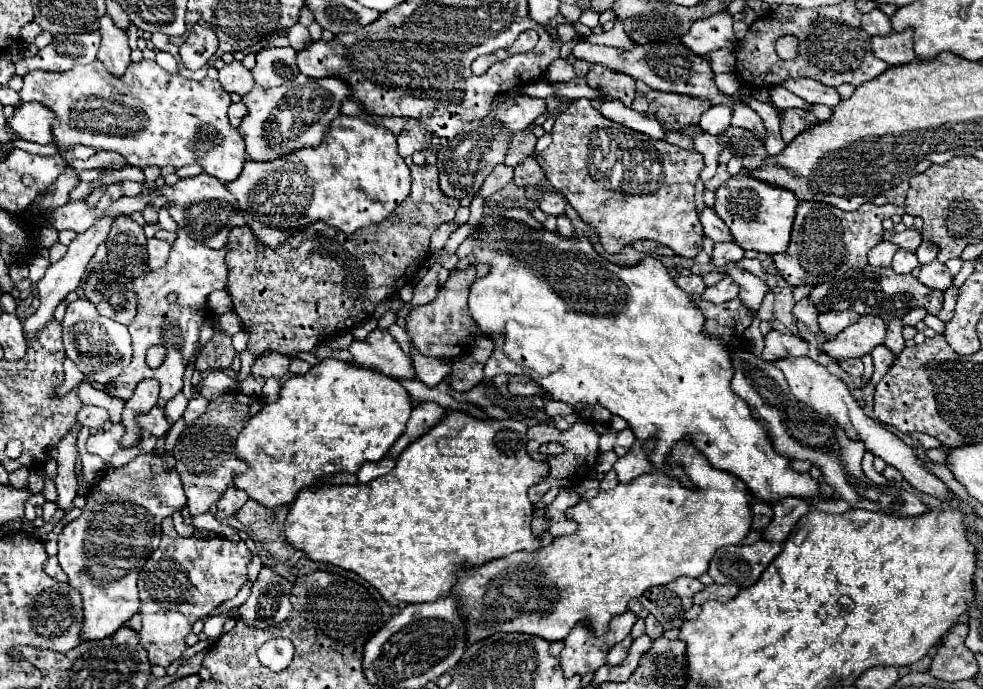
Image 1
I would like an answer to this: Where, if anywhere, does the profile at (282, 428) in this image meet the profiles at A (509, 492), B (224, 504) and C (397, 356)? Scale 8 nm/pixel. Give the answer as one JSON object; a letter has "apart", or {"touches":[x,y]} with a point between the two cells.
{"A":{"touches":[302,490]},"B":{"touches":[241,489]},"C":{"touches":[373,370]}}

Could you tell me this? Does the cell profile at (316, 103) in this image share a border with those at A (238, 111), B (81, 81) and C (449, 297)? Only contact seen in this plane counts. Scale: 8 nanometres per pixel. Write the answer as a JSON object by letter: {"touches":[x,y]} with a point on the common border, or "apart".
{"A":{"touches":[245,115]},"B":{"touches":[243,141]},"C":"apart"}

